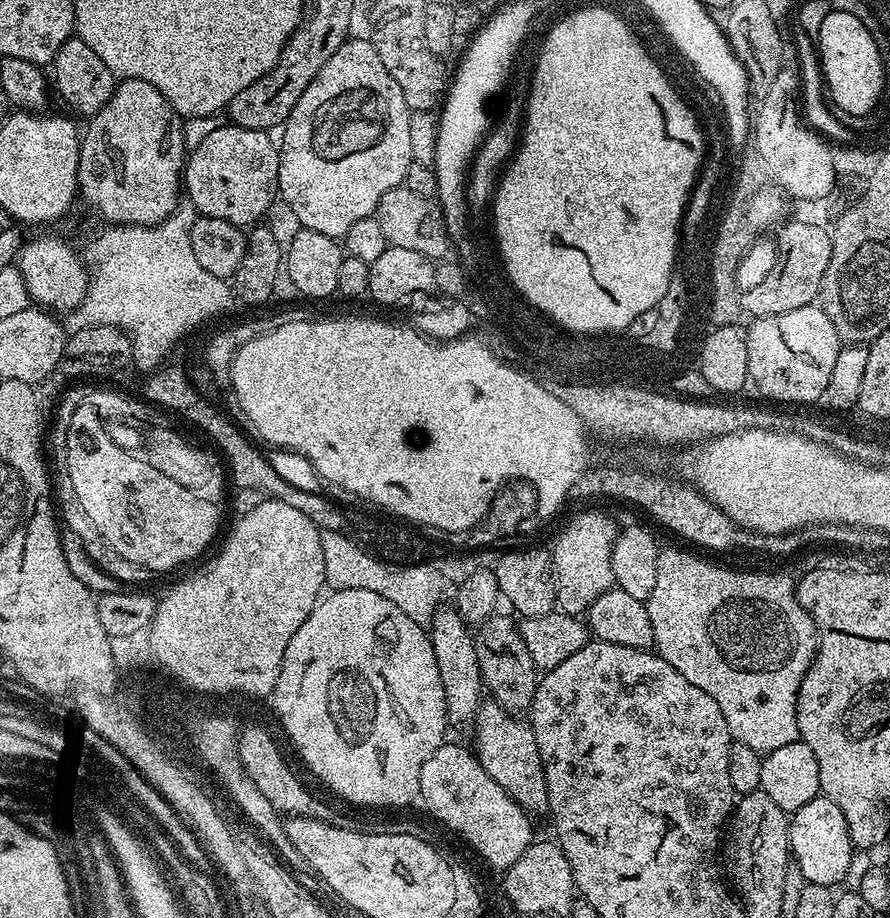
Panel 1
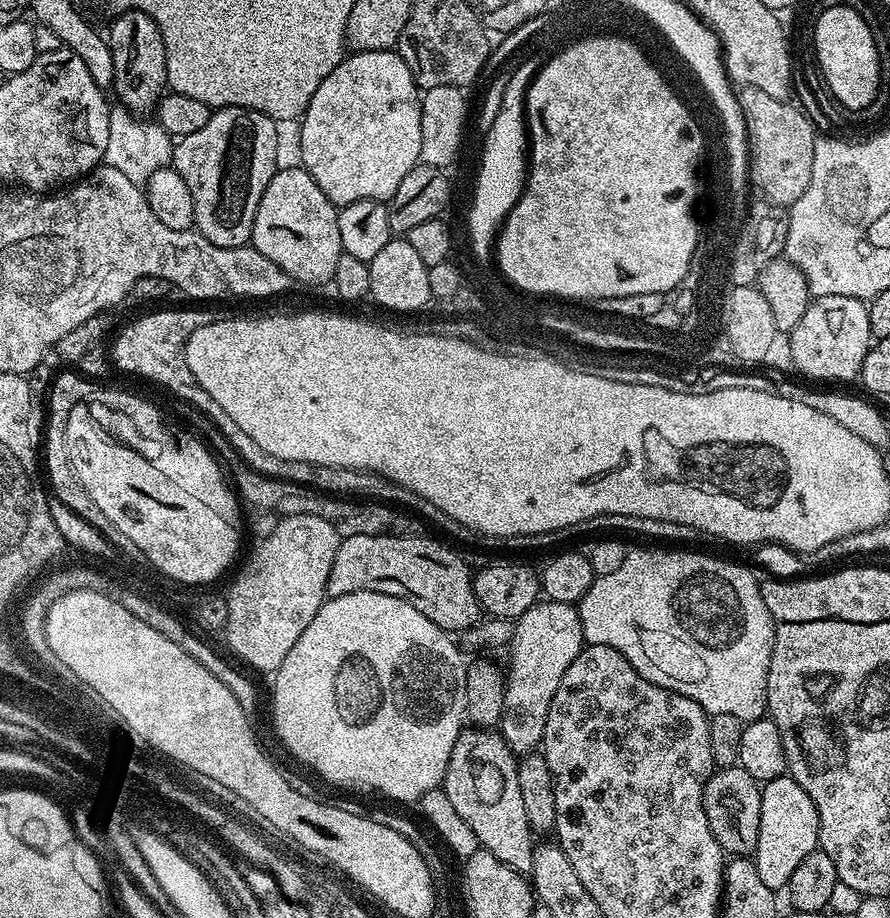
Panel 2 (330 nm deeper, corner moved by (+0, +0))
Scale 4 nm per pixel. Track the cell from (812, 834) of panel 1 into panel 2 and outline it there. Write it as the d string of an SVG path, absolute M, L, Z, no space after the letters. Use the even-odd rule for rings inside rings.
M787 774L767 781L761 787L762 818L758 826L758 846L754 863L766 886L774 890L787 889L790 874L798 870L806 854L817 851L820 842L818 810L806 790L793 776Z

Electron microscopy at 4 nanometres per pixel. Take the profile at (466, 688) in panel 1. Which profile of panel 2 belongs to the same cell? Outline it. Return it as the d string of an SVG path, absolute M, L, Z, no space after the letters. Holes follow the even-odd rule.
M465 727L458 742L454 742L454 754L450 754L450 766L446 766L442 787L454 810L458 810L466 826L474 830L480 847L494 854L498 862L506 862L506 866L515 872L531 873L534 833L528 826L526 806L522 806L522 789L518 786L518 757L510 750L499 731Z

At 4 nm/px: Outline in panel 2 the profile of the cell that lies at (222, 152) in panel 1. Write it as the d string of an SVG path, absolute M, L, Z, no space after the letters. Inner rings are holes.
M230 106L215 109L202 130L194 130L194 134L186 134L175 141L171 167L182 174L186 186L190 186L190 198L194 198L195 231L214 242L214 246L242 248L251 241L258 202L266 186L270 186L270 178L278 170L276 159L280 156L280 136L276 128L277 121L271 120L266 114Z

